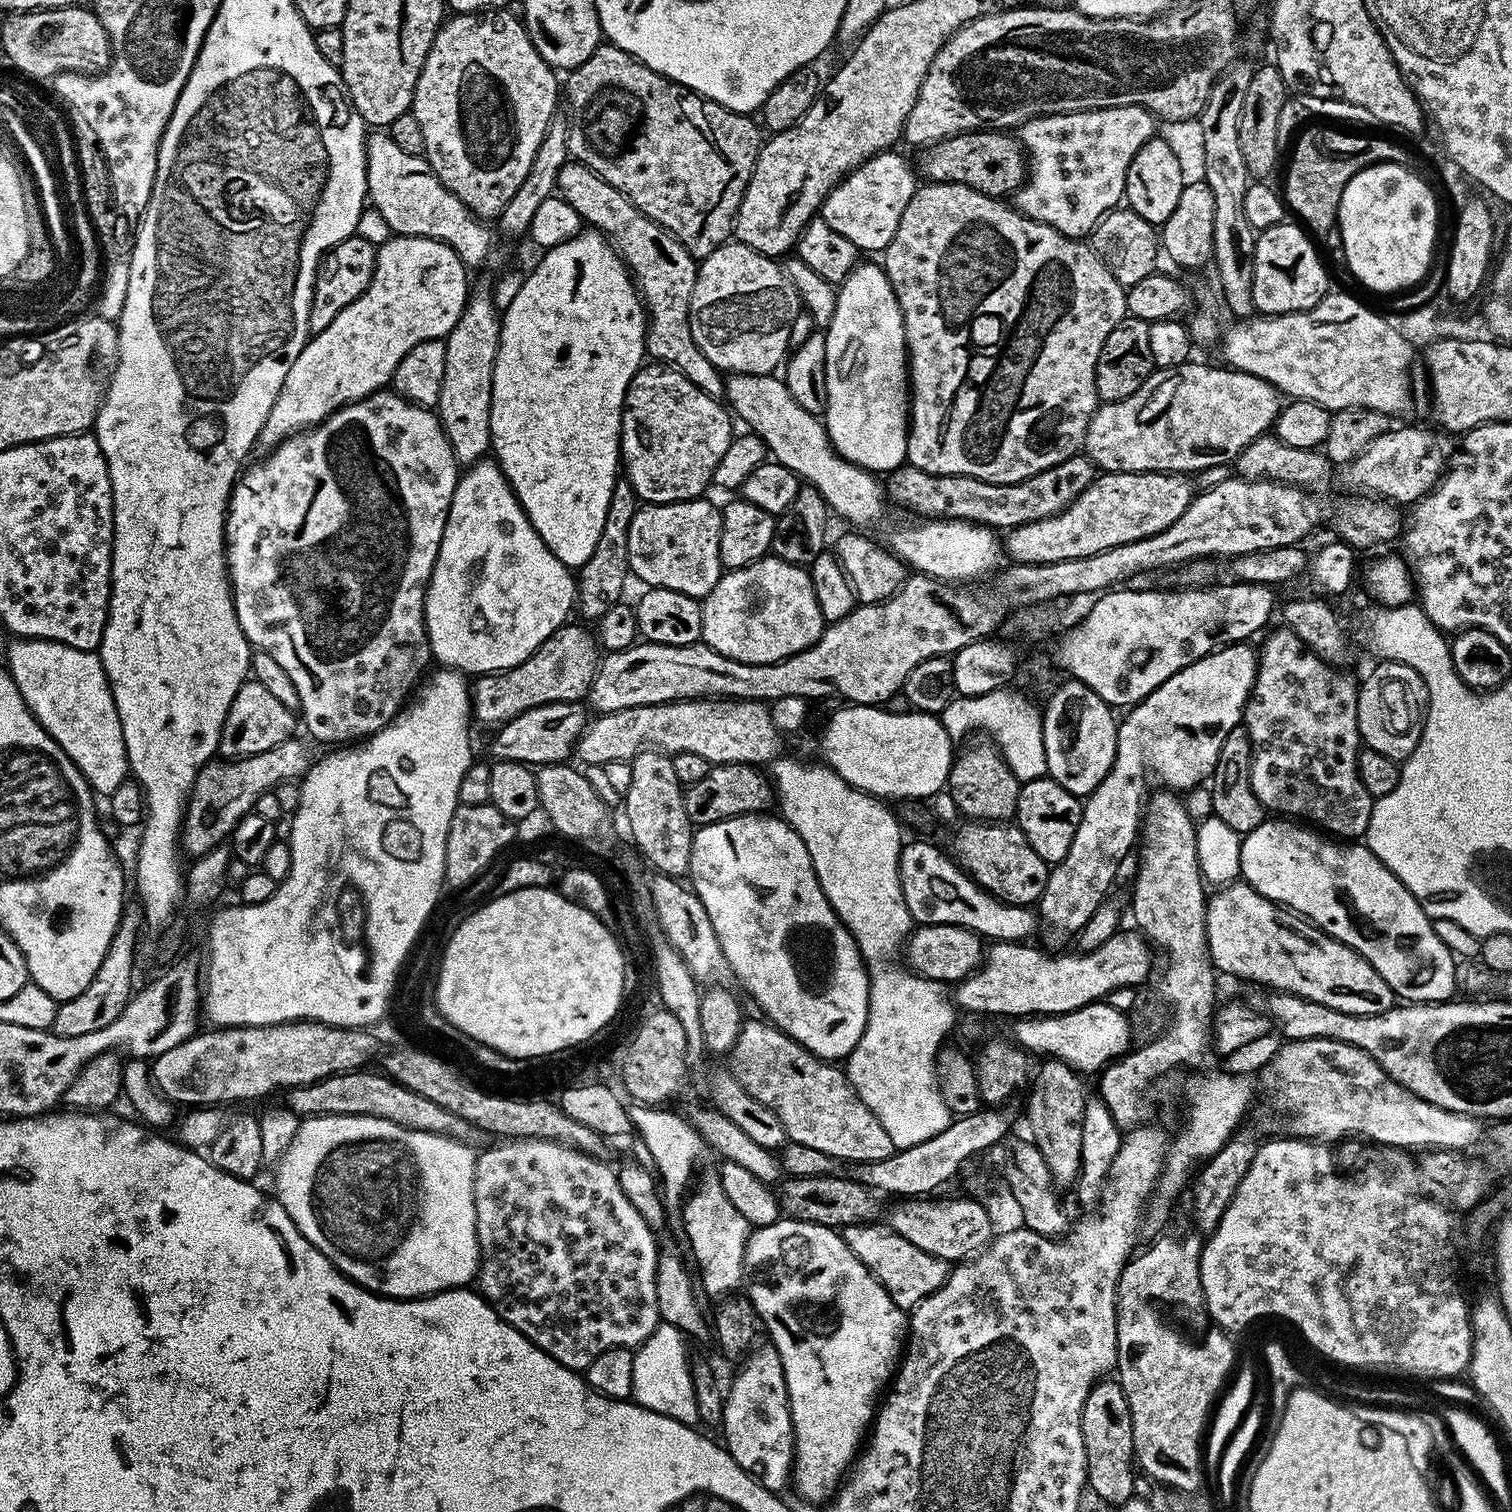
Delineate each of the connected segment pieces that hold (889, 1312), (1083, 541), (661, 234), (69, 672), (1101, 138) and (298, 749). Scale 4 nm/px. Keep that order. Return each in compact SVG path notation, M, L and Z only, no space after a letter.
M781 1219L779 1222L768 1226L766 1230L755 1233L750 1255L746 1260L748 1275L746 1296L756 1307L756 1313L760 1315L761 1325L766 1329L766 1332L772 1335L772 1340L776 1343L775 1355L779 1356L784 1365L785 1382L788 1384L789 1410L792 1413L793 1434L795 1436L794 1486L796 1482L797 1490L806 1499L824 1502L833 1495L834 1485L849 1471L850 1465L857 1457L858 1449L861 1447L862 1441L874 1420L874 1405L877 1403L886 1381L893 1375L894 1365L901 1359L902 1345L906 1340L906 1312L905 1309L896 1306L896 1303L890 1298L890 1294L879 1284L871 1270L852 1253L850 1246L846 1246L843 1235L837 1229L811 1224L810 1221L786 1219L788 1220Z
M1107 472L1097 475L1092 485L1057 516L1051 516L1038 522L1022 524L1006 540L1006 548L1012 551L1012 560L1021 564L1049 564L1066 562L1083 556L1093 556L1102 550L1110 550L1119 544L1138 542L1166 530L1188 509L1188 503L1194 495L1194 484L1187 475L1167 472L1124 473Z
M567 162L558 170L555 191L580 216L585 225L604 233L616 255L624 261L632 283L640 294L646 313L646 335L643 347L653 361L677 368L694 386L706 394L720 398L725 395L721 369L711 364L698 350L694 334L690 334L690 298L694 294L694 282L698 261L678 238L669 234L661 224L656 224L649 216L642 215L610 182L595 176L584 164Z
M16 638L7 645L6 667L12 673L12 680L18 686L20 696L36 721L51 734L54 742L66 750L66 754L78 766L80 773L88 779L93 793L97 797L110 798L118 786L129 779L130 769L126 746L122 738L122 722L118 718L116 703L112 697L112 688L108 676L96 652L83 652L53 640L30 640Z
M1142 106L1096 108L1093 112L1067 112L1042 116L1020 125L1018 139L1030 165L1030 179L1014 194L1014 204L1032 220L1054 226L1064 236L1084 238L1097 222L1124 200L1126 170L1148 140L1157 135L1157 117Z
M293 738L264 753L236 758L231 762L220 762L224 764L216 763L209 762L200 769L184 805L179 843L183 851L187 855L189 852L189 857L192 858L227 841L236 823L253 811L255 800L260 794L279 789L283 780L296 780L304 776L314 763L314 755L299 738Z

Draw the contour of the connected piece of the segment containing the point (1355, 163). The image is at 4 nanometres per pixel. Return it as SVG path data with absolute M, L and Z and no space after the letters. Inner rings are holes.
M1301 138L1292 148L1292 157L1288 160L1288 173L1284 176L1284 188L1282 196L1287 207L1296 211L1295 219L1309 233L1317 237L1324 236L1328 231L1335 229L1340 214L1342 202L1342 190L1354 178L1354 174L1360 171L1362 161L1359 155L1342 156L1325 152L1319 148L1313 140ZM1317 232L1317 233L1316 233Z

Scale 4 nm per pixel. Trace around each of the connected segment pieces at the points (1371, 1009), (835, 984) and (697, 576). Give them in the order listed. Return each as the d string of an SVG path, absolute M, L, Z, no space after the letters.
M1232 882L1221 887L1216 897L1207 901L1206 934L1208 935L1208 955L1217 973L1241 976L1256 984L1265 984L1268 990L1289 992L1304 1000L1330 1006L1330 1010L1342 1010L1342 1014L1373 1016L1383 1014L1394 1007L1394 997L1390 986L1353 950L1328 936L1320 928L1315 928L1310 920L1297 916L1295 912L1268 900L1247 882Z
M772 814L732 816L729 820L719 820L713 824L697 827L692 837L692 853L688 866L690 877L692 876L690 884L702 902L702 906L706 906L706 914L710 918L714 934L718 934L718 942L722 946L726 961L732 967L735 979L752 995L753 1002L769 1017L764 1016L785 1035L797 1040L808 1052L812 1052L822 1060L840 1062L851 1056L852 1051L856 1049L857 1042L860 1041L866 1030L870 975L868 976L867 970L864 969L866 961L860 947L856 945L856 940L848 931L848 927L840 920L839 914L832 909L832 904L826 898L824 891L820 889L816 872L812 869L812 859L802 838L784 819L773 816Z
M708 498L637 507L629 526L627 549L631 575L648 588L678 590L678 594L703 601L718 586L722 575L720 538L724 516Z

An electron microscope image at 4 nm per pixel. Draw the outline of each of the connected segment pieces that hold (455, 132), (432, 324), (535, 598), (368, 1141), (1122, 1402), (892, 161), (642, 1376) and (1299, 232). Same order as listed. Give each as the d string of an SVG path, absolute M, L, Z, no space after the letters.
M485 10L456 14L445 19L444 23L440 25L438 34L430 46L430 54L426 58L424 69L420 72L420 77L416 83L410 113L418 120L418 124L422 128L423 155L426 157L428 165L432 167L432 173L448 187L449 192L453 192L467 206L473 216L481 218L499 217L510 202L510 198L514 198L518 186L522 186L522 182L530 172L535 155L538 154L539 147L542 146L548 124L558 112L556 110L556 76L557 73L541 58L538 50L534 50L521 17L517 13L515 16L512 10Z
M393 235L391 239L386 241L384 245L381 243L376 249L376 269L367 290L357 300L350 302L350 306L346 306L346 310L342 310L342 314L338 314L338 318L334 318L334 322L330 322L330 326L326 326L326 330L315 333L308 343L304 345L302 354L298 354L298 358L294 358L294 362L290 366L290 374L286 374L286 382L282 382L282 390L278 394L278 398L274 402L274 406L260 430L259 447L262 446L264 450L271 450L280 441L292 435L292 433L308 430L322 423L330 413L336 412L344 405L353 404L356 400L363 400L364 397L381 391L391 381L394 370L400 365L402 358L406 358L406 354L410 354L410 350L414 350L414 346L418 346L418 342L447 338L454 330L458 318L464 312L464 304L468 301L470 295L470 283L468 284L469 269L460 261L460 255L450 245L443 244L437 240L431 240L430 238Z
M477 462L463 473L462 479L456 485L456 493L452 499L452 505L448 511L448 521L444 527L444 533L440 535L440 554L432 566L432 578L428 581L428 591L424 593L422 611L422 623L426 633L426 644L430 649L430 656L437 665L445 669L456 669L461 674L487 674L490 672L507 672L508 669L526 662L554 633L564 627L570 614L574 612L574 572L567 568L549 548L542 542L542 538L534 530L532 523L528 521L528 515L522 510L522 506L516 501L516 495L512 493L512 487L508 485L499 467L492 462Z
M318 1116L307 1117L298 1127L298 1130L290 1142L289 1148L283 1153L279 1159L276 1169L276 1192L280 1204L286 1210L286 1214L290 1214L290 1218L298 1226L298 1230L304 1237L317 1248L322 1254L326 1254L326 1258L332 1260L333 1266L340 1272L343 1272L349 1280L353 1280L355 1284L361 1284L367 1288L369 1292L374 1292L389 1298L419 1298L422 1296L430 1296L433 1292L445 1292L447 1288L462 1288L471 1285L477 1279L478 1269L482 1264L482 1240L476 1237L476 1156L468 1149L467 1143L454 1140L450 1136L439 1136L434 1132L416 1132L413 1128L403 1127L396 1124L393 1120L386 1119L382 1116Z
M1101 1378L1092 1385L1091 1390L1088 1391L1088 1397L1084 1403L1084 1409L1082 1410L1082 1438L1084 1439L1084 1449L1086 1450L1086 1462L1088 1463L1088 1482L1087 1487L1092 1488L1101 1496L1104 1500L1116 1500L1115 1502L1123 1502L1125 1500L1133 1499L1134 1492L1132 1487L1135 1486L1136 1480L1132 1477L1132 1468L1134 1469L1134 1442L1132 1441L1132 1419L1130 1418L1130 1406L1128 1405L1128 1399L1123 1390L1120 1389L1119 1383L1112 1378Z
M896 150L878 152L852 169L833 188L823 202L822 217L838 234L852 242L857 250L864 251L865 248L868 252L880 254L894 238L902 210L906 210L917 187L918 176L909 161L907 164Z
M664 1324L635 1349L632 1358L632 1396L635 1403L692 1426L700 1420L700 1405L692 1389L692 1369L685 1337L672 1325Z
M1296 222L1275 224L1257 235L1250 253L1252 307L1257 313L1281 316L1291 312L1308 312L1328 295L1328 272L1311 239L1313 237Z

